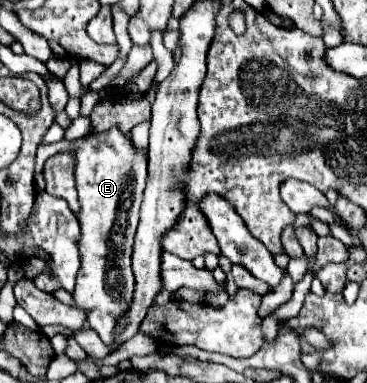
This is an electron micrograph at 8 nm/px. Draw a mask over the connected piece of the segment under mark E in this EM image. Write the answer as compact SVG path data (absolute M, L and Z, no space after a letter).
M120 128L106 132L92 132L72 142L56 142L38 148L36 174L42 172L44 160L50 154L70 152L74 156L74 178L78 190L78 222L82 228L80 256L82 268L74 290L74 302L88 312L88 326L94 328L102 342L112 346L116 342L116 320L124 316L134 296L134 272L132 272L132 246L138 226L138 210L148 176L148 152L134 146L130 134Z

